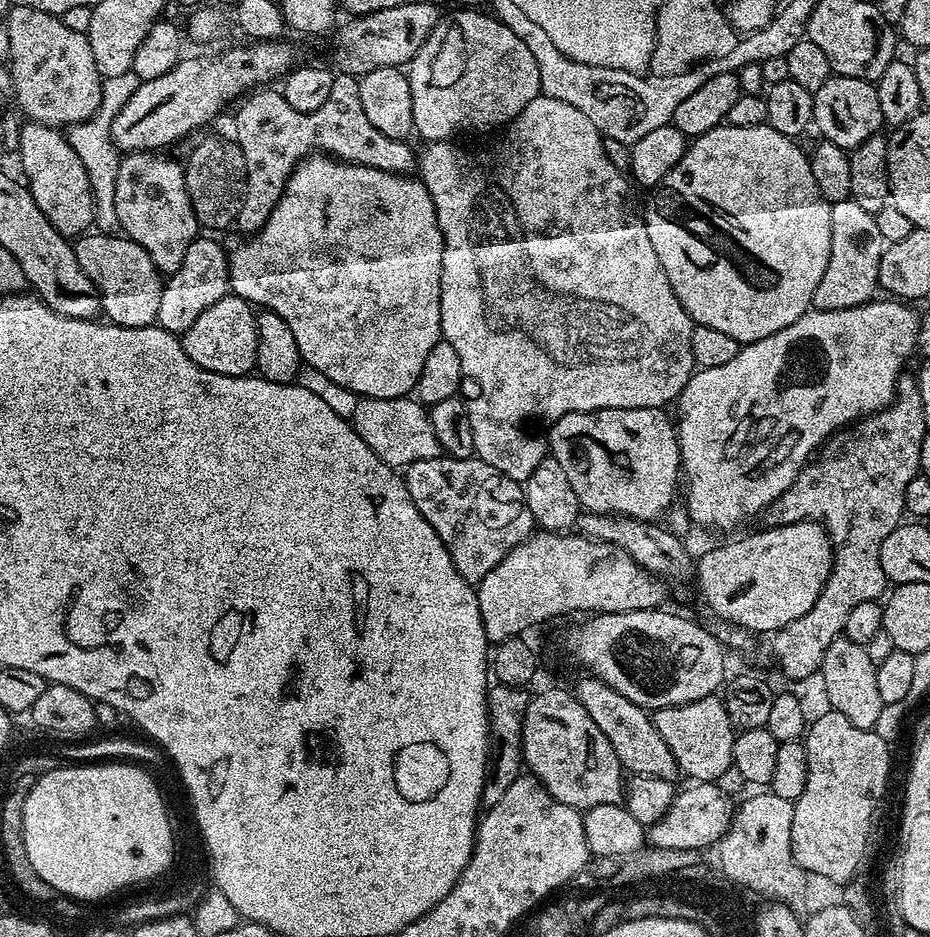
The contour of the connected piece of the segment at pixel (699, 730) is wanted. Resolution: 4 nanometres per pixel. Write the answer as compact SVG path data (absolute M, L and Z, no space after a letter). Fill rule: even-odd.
M713 694L706 698L698 698L689 704L679 704L673 708L658 708L651 713L658 734L670 746L670 754L674 754L677 769L684 772L696 782L714 782L727 768L732 767L732 747L736 741L734 729L730 722L730 714L726 714L726 706L719 695Z

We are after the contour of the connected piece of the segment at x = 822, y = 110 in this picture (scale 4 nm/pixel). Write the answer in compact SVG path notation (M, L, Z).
M829 75L817 92L812 93L814 114L812 122L815 131L820 131L827 143L845 150L857 148L871 136L877 135L885 127L882 106L878 102L878 90L871 80L857 76Z

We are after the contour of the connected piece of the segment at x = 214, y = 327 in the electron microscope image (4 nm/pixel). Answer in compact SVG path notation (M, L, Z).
M229 294L223 296L210 310L203 314L180 336L180 344L186 350L190 362L202 370L227 376L247 376L255 369L258 350L257 313L253 305L241 296Z

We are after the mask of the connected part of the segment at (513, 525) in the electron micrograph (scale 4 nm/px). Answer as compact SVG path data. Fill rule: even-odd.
M441 454L408 465L402 475L414 506L418 506L422 518L434 526L458 574L462 574L468 584L479 584L514 546L527 540L534 531L521 481L511 480L482 459Z

